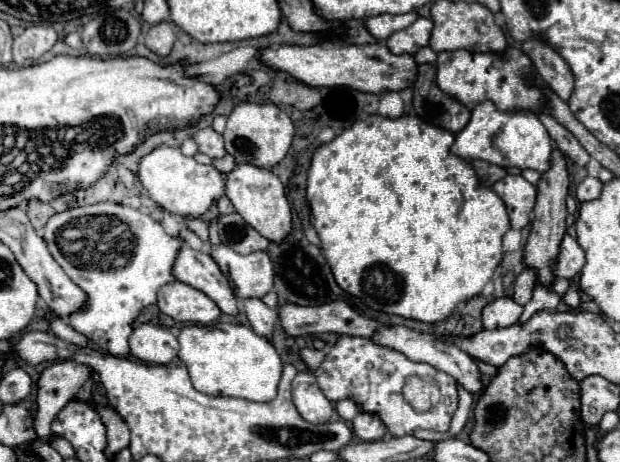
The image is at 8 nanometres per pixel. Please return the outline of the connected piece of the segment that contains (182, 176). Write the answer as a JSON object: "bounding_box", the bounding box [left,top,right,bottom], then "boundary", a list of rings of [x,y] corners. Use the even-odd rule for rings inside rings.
{"bounding_box":[138,146,226,218],"boundary":[[[166,146],[152,150],[140,160],[138,178],[146,188],[148,196],[160,208],[178,216],[192,216],[192,218],[204,216],[210,210],[210,206],[224,196],[224,188],[226,188],[224,172],[216,170],[212,164],[204,166],[194,158],[184,156],[178,148],[166,148]]]}

